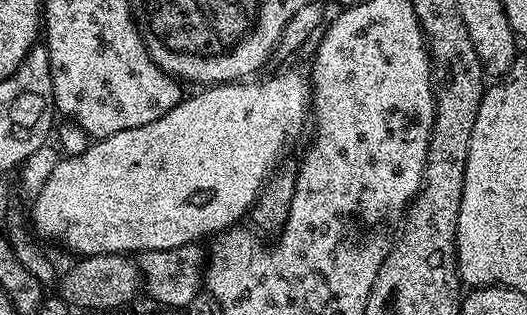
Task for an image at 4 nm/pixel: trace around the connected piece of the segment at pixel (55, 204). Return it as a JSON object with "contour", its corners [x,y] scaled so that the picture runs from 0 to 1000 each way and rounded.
{"contour":[[[537,232],[531,244],[514,244],[509,257],[476,251],[467,263],[425,263],[398,276],[380,279],[378,295],[357,305],[340,324],[328,352],[321,352],[306,378],[290,390],[275,390],[275,403],[252,403],[245,416],[222,416],[222,429],[207,429],[175,444],[165,463],[165,476],[152,498],[121,495],[104,521],[93,568],[65,616],[66,654],[55,663],[55,702],[65,737],[76,756],[91,752],[97,765],[106,765],[112,778],[121,778],[127,790],[137,790],[142,810],[175,816],[194,803],[230,803],[235,810],[266,810],[275,800],[306,797],[309,787],[340,787],[353,775],[383,768],[383,752],[391,759],[406,756],[408,743],[452,717],[459,689],[467,692],[491,629],[501,610],[510,565],[524,546],[522,521],[529,511],[529,495],[537,486],[537,470],[550,454],[558,435],[567,435],[575,422],[575,394],[586,384],[586,337],[590,327],[590,260],[584,235],[575,232]]]}

